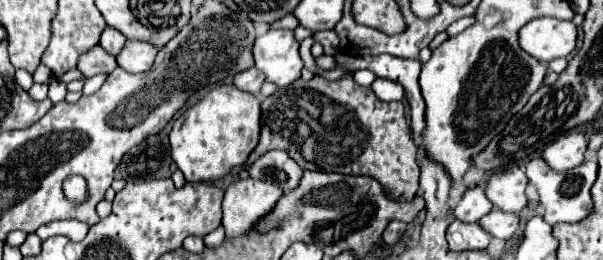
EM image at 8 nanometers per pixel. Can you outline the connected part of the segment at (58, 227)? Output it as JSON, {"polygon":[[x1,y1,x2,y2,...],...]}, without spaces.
{"polygon":[[53,221,53,223,47,223,47,225,41,225,35,233,41,237,41,239,47,239,47,237,53,237,53,235,65,235,73,241,81,241,89,231,89,225,87,223,81,223,81,221]]}

